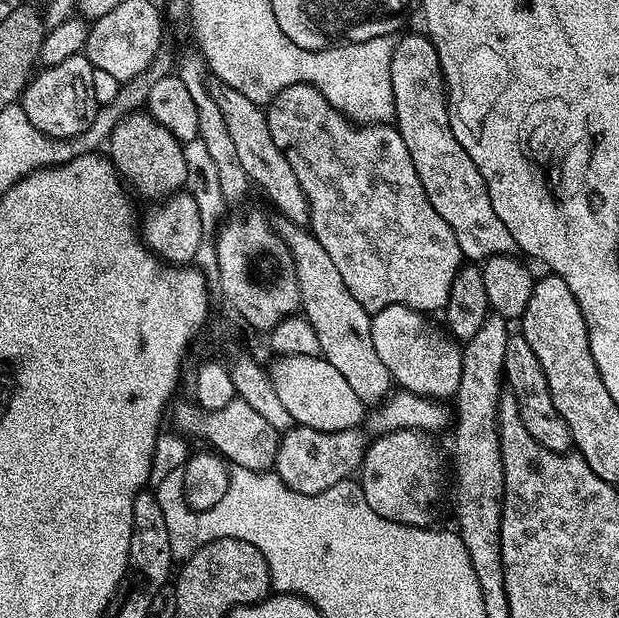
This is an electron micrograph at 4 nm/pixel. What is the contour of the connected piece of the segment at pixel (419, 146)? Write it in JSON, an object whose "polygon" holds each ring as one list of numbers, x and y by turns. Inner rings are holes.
{"polygon":[[425,34,406,36,394,45,392,66,392,94,394,95,393,123,398,129,400,138,404,138,404,146,408,146,408,154,412,154,412,166,416,166,416,174,420,174,420,186,424,186,424,194,428,194,428,202,436,206,436,214,448,222,452,234,456,234,456,242,460,246,463,257,470,262,481,262,489,256,508,256,515,251,516,245,512,234,508,234,508,226,496,218,496,210,492,210,492,198,488,194,488,186,472,158,468,158,468,150,456,142,456,134,452,134,450,125,450,106,446,95,446,81,442,75,440,58,436,54,436,46]]}

